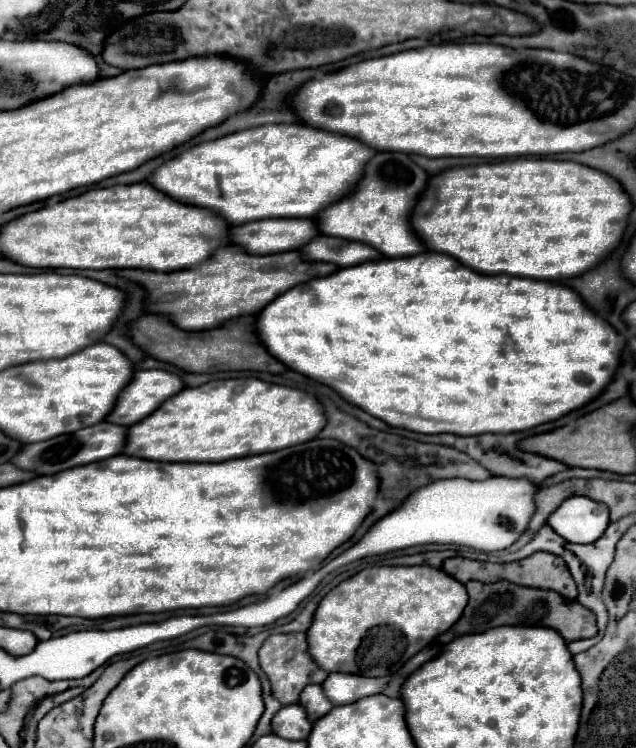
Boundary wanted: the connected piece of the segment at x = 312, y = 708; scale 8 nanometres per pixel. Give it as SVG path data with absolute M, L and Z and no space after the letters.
M318 684L306 686L306 688L302 690L298 702L304 706L304 710L306 710L310 722L322 718L324 714L328 714L328 712L332 710L332 704L328 702L328 698L326 698L324 692L322 692L322 686L318 686Z

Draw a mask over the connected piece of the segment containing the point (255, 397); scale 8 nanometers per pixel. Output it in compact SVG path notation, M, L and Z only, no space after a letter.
M258 378L212 380L198 388L184 388L168 402L164 402L156 410L156 414L150 414L142 422L134 424L128 430L128 440L122 454L158 462L222 462L230 458L276 452L288 446L304 444L318 436L322 428L324 406L304 390L262 382Z

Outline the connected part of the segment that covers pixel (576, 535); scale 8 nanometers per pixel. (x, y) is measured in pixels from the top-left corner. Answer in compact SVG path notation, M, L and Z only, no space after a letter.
M568 498L568 502L548 518L548 524L564 540L586 544L604 534L610 524L610 514L602 502L590 498Z

